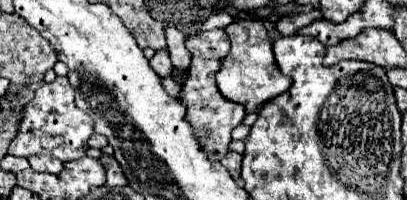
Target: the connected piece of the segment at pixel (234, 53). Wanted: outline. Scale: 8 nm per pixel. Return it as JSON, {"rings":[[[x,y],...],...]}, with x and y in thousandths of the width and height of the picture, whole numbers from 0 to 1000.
{"rings":[[[585,95],[570,125],[550,145],[570,205],[570,245],[560,285],[545,305],[545,345],[531,375],[541,465],[575,515],[590,515],[604,565],[634,555],[654,505],[703,465],[717,425],[717,385],[688,365],[673,265],[668,265],[668,205],[658,185],[658,155],[649,145],[649,115],[639,95]]]}

